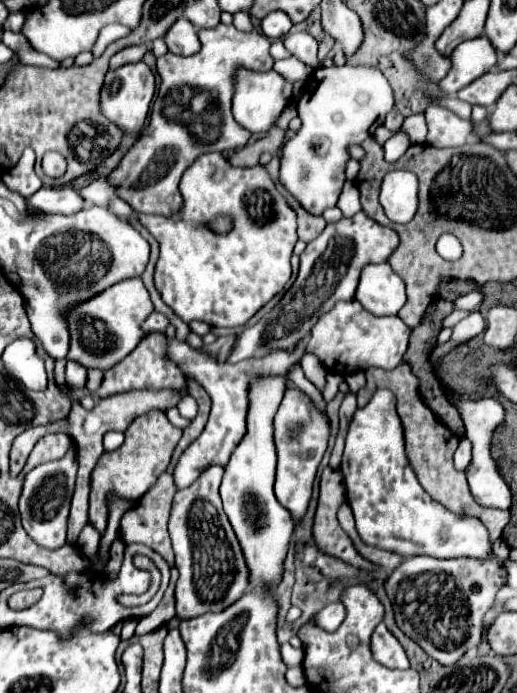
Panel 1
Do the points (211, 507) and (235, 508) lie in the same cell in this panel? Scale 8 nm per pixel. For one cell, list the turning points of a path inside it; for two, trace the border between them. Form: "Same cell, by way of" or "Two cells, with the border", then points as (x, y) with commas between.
Two cells, with the border (224, 466), (224, 475), (219, 487), (220, 498), (222, 499), (223, 509), (239, 540), (248, 569), (250, 587)

